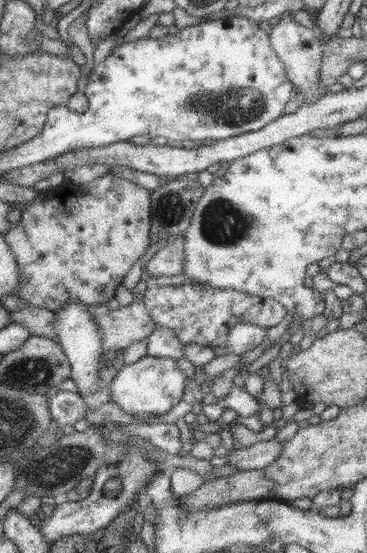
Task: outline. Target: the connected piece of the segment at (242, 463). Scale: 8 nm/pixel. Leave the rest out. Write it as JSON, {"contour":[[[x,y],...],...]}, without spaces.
{"contour":[[[267,440],[267,442],[255,442],[251,446],[241,447],[225,455],[229,463],[237,470],[257,470],[263,469],[271,464],[283,451],[283,442],[277,440]]]}

